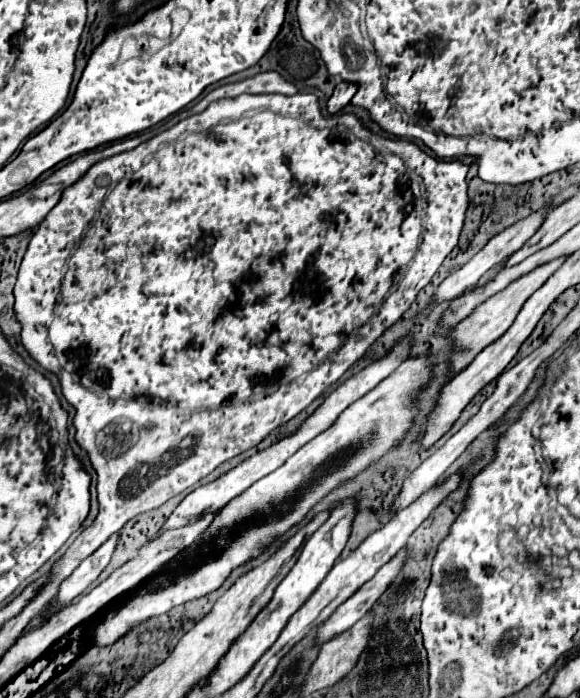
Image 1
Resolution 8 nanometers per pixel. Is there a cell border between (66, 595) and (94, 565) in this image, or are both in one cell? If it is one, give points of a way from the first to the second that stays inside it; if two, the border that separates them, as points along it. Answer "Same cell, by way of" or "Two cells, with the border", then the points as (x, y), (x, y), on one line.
Same cell, by way of (83, 580)

